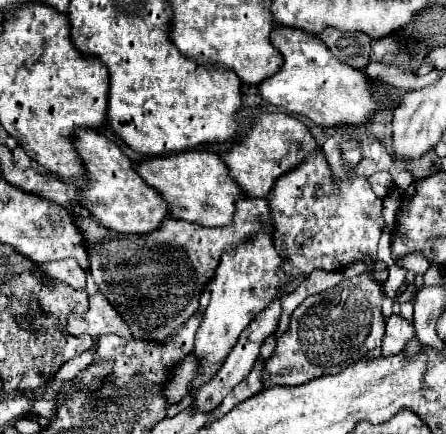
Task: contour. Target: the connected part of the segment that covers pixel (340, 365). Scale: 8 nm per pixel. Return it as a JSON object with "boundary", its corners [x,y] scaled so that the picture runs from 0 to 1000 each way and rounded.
{"boundary":[[[809,629],[769,643],[760,657],[688,684],[652,726],[652,758],[621,786],[603,841],[594,841],[594,887],[675,887],[724,864],[756,864],[823,809],[854,800],[863,735],[854,721],[859,652]]]}

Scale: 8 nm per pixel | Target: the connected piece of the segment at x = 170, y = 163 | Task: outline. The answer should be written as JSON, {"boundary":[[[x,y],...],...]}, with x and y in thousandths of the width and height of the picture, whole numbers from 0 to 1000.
{"boundary":[[[410,348],[410,353],[392,353],[383,362],[348,362],[348,366],[330,366],[321,376],[312,376],[303,385],[303,394],[330,417],[330,426],[348,431],[365,459],[379,468],[379,486],[383,500],[392,505],[415,505],[442,518],[460,518],[460,523],[509,523],[522,518],[522,500],[527,500],[527,472],[536,459],[549,459],[545,435],[513,408],[513,389],[500,376],[500,366],[478,353],[478,348]]]}

